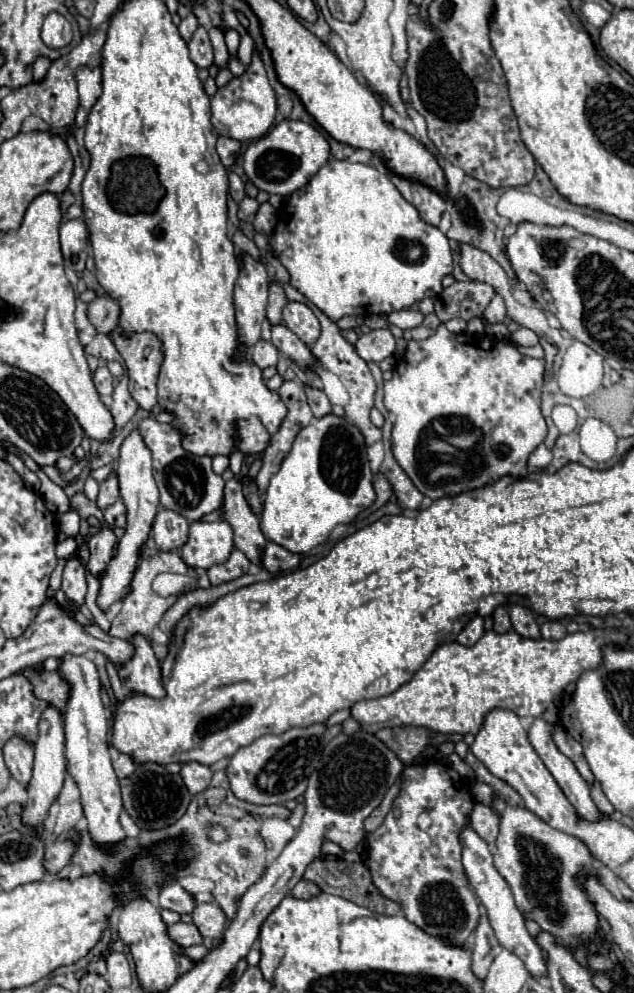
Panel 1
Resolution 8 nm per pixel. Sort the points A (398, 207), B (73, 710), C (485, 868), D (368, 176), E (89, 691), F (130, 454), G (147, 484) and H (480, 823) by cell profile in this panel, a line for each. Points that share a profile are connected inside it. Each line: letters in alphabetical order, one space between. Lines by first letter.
A D
B E
C
F G
H

